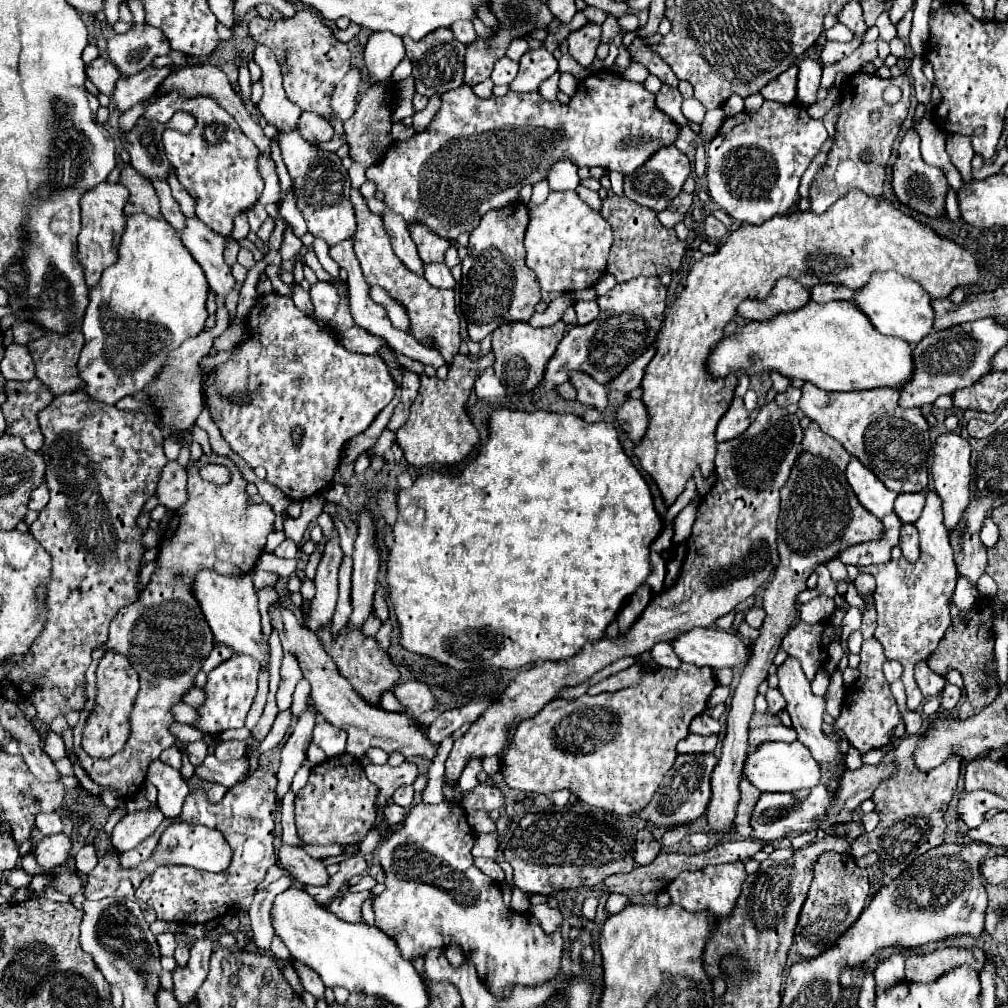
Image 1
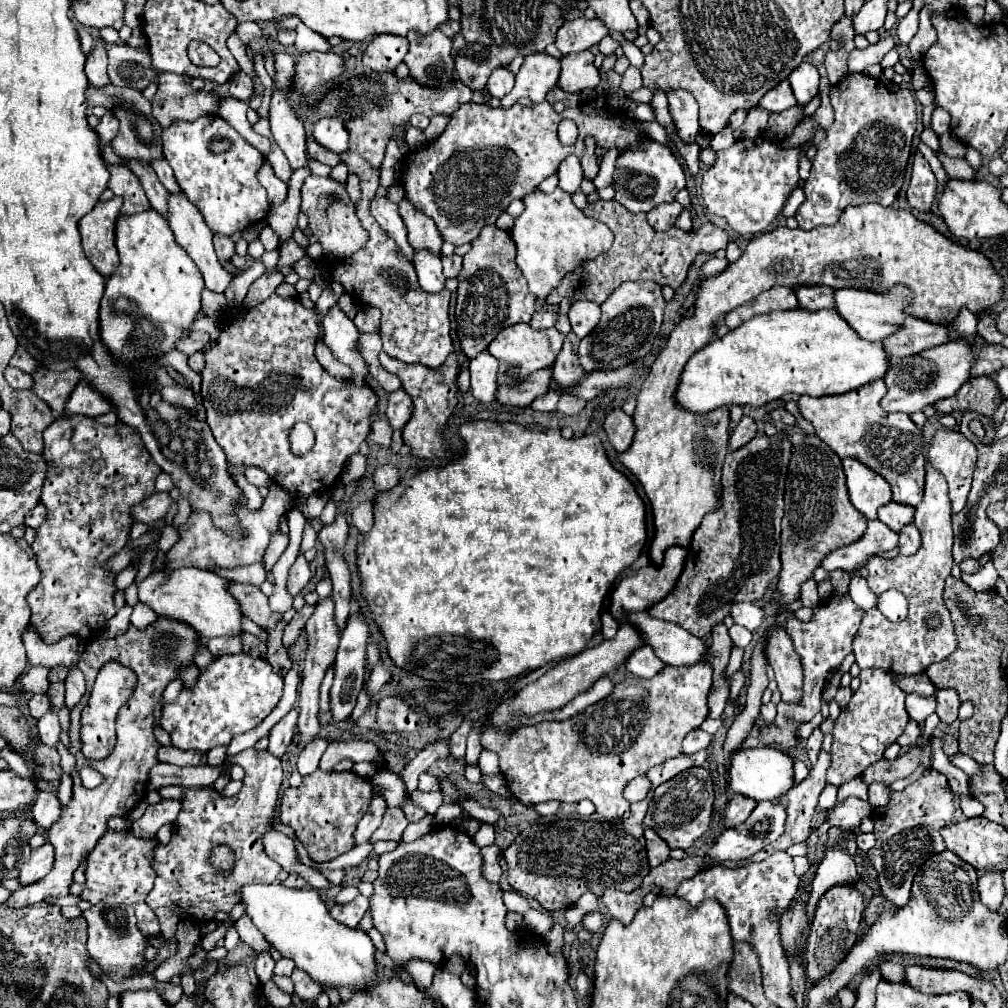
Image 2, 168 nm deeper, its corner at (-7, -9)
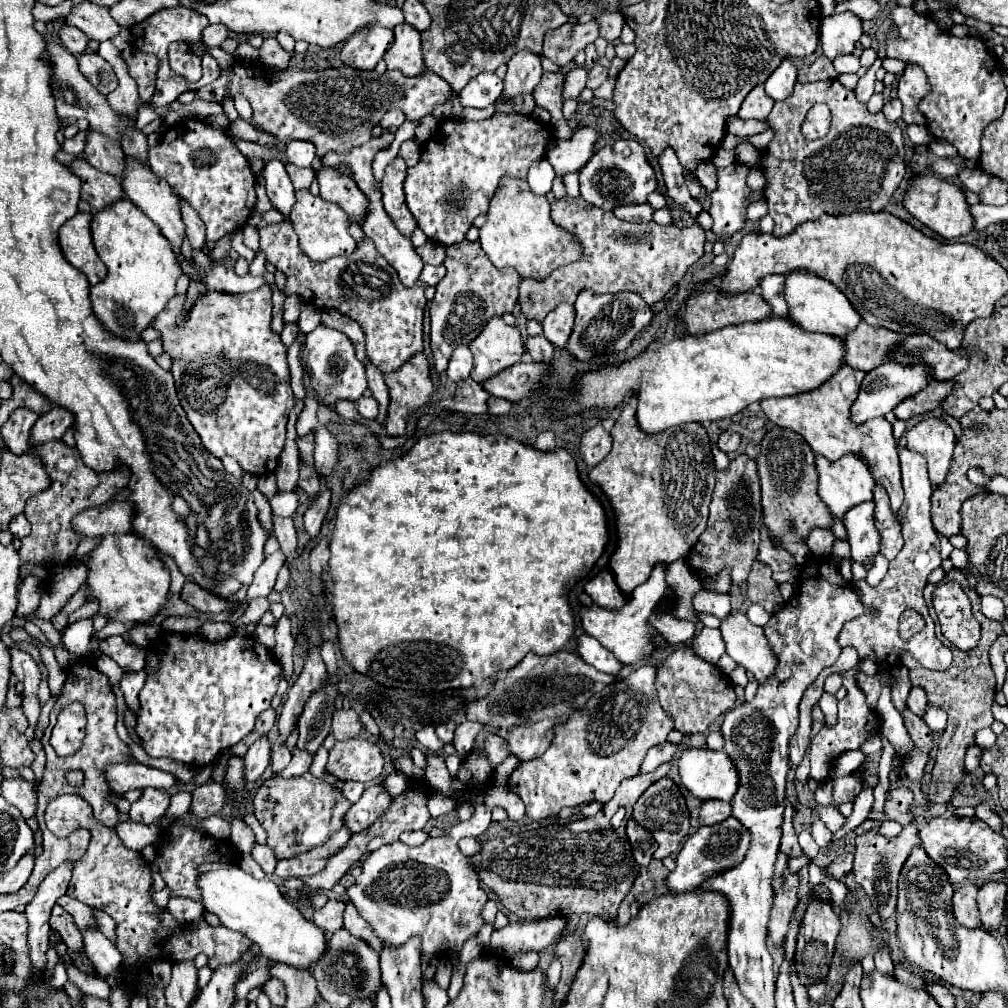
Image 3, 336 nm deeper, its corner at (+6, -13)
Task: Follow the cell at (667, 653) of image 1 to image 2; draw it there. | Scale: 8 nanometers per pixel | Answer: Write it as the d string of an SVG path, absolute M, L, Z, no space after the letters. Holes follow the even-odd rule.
M644 646L638 652L634 652L634 656L626 662L626 670L630 670L636 676L642 676L642 678L652 678L662 668L666 668L666 664L654 654L654 650L650 646Z

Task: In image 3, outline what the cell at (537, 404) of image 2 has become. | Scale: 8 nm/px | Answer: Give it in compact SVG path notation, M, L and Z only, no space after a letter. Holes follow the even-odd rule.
M491 396L491 398L487 400L487 410L489 410L489 414L493 414L493 416L501 416L501 414L507 414L507 412L511 410L511 402Z

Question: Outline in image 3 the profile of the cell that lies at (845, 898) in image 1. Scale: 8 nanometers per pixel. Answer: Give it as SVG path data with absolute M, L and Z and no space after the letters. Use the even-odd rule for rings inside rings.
M811 900L807 906L807 912L799 924L799 934L797 934L797 950L795 950L795 968L801 984L817 984L823 982L827 976L829 964L833 960L833 950L835 950L835 938L839 934L839 916L833 910L829 902L823 900Z

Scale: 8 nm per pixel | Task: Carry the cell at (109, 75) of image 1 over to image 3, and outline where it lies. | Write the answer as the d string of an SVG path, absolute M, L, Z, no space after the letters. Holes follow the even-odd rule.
M63 24L63 26L59 28L57 36L59 36L61 44L63 44L71 54L75 54L75 56L79 56L79 54L83 54L83 52L87 50L89 38L87 38L79 28L75 28L75 26Z

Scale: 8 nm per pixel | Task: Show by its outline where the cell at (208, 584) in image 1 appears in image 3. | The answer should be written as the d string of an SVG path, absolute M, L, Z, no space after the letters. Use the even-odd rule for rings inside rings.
M127 532L127 534L103 534L101 542L87 554L87 578L85 578L85 586L87 586L87 596L85 600L97 600L99 602L99 614L105 614L109 620L117 620L121 624L125 624L127 628L131 628L133 622L147 622L151 620L163 606L165 606L165 598L169 592L169 570L167 566L161 562L161 558L157 556L155 548L145 544L145 540L141 540L137 534Z

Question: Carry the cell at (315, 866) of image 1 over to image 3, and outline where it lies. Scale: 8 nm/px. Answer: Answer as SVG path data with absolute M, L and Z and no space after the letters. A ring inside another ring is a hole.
M229 818L231 822L231 842L245 854L249 854L253 850L253 842L255 836L251 832L251 828L241 820L241 818Z

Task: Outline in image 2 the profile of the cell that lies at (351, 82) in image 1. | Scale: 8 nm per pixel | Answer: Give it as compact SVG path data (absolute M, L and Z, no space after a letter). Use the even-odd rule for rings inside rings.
M330 116L330 118L320 118L310 134L324 144L324 148L330 148L332 152L346 152L348 150L348 140L350 140L350 132L346 128L346 122L338 116Z

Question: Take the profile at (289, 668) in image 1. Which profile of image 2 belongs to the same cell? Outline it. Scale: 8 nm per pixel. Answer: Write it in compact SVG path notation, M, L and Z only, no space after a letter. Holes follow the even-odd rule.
M292 708L272 730L270 730L270 746L268 746L268 750L274 754L274 756L278 756L278 758L282 758L284 754L286 754L286 748L290 746L290 742L292 742L292 738L294 738L294 726L296 726L296 722L298 722L298 708Z

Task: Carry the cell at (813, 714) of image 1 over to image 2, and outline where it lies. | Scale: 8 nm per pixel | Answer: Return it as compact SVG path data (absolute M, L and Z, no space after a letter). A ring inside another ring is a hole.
M780 626L768 628L768 634L770 636L768 636L768 646L766 646L766 658L776 674L782 702L800 704L802 684L804 684L800 656L796 654L796 650L792 646L790 636Z

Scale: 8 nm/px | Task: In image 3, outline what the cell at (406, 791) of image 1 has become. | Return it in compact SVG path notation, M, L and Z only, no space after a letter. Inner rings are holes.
M349 780L349 782L343 782L343 788L341 788L343 796L345 796L349 802L357 802L357 800L361 798L363 790L365 790L365 786L363 786L361 782L353 782L353 780Z

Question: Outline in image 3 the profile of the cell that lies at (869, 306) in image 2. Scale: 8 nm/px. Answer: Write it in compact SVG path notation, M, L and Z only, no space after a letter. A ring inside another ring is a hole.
M807 270L789 272L785 276L785 302L789 306L789 318L807 332L845 336L853 332L853 328L861 320L853 310L853 306L849 304L849 300L843 296L843 292L837 290L837 286Z

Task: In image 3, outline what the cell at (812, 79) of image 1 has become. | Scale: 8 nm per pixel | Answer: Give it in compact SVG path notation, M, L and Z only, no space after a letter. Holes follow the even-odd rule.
M783 60L771 72L771 76L765 80L763 86L765 86L765 92L773 100L785 100L789 96L789 92L793 92L795 82L797 82L797 68L789 60Z

